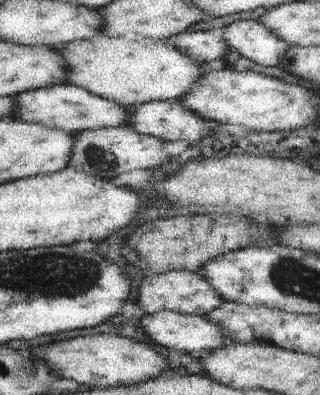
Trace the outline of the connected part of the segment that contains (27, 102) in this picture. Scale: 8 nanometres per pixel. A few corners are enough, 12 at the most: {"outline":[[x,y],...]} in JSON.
{"outline":[[60,83],[15,97],[13,118],[71,134],[117,127],[123,106]]}

